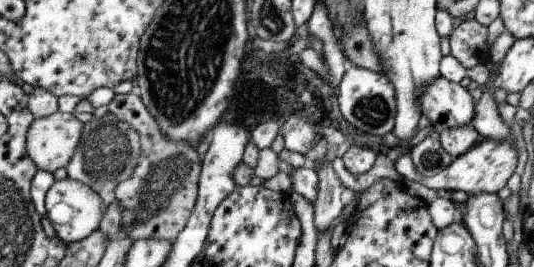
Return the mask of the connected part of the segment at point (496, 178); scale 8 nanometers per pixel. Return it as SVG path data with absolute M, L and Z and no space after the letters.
M482 138L467 152L452 159L447 168L439 171L435 176L422 176L419 181L413 181L435 190L463 190L468 195L478 195L482 192L497 193L506 186L509 178L513 176L517 158L517 149L509 139L498 141Z

